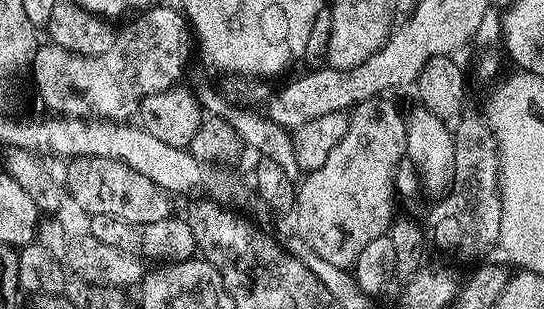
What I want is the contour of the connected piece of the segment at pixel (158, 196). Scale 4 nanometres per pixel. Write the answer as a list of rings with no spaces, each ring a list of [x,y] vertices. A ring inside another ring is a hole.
[[[79,155],[77,159],[69,160],[65,167],[64,187],[68,192],[69,202],[74,202],[80,210],[86,211],[87,216],[120,217],[120,221],[133,223],[164,221],[171,218],[171,196],[143,174],[136,173],[119,160]]]

